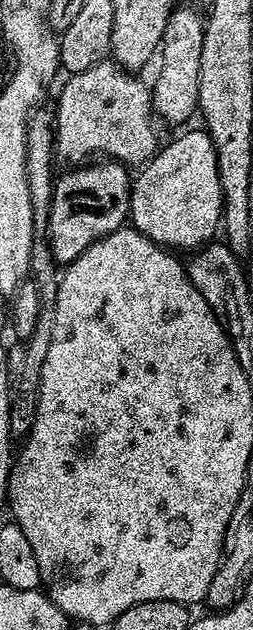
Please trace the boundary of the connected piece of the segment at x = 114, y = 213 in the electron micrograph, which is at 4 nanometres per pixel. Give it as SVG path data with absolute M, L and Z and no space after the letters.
M96 160L79 168L65 170L68 171L55 179L52 188L46 231L48 247L57 264L72 262L86 248L90 248L90 244L121 229L130 218L128 205L132 195L129 167L115 160Z

